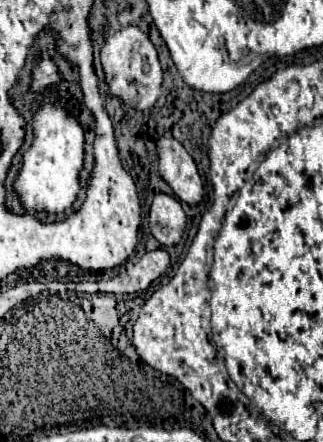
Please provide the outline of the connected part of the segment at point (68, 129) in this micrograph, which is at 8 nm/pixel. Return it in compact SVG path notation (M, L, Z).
M58 94L42 96L40 110L34 114L34 144L24 154L24 164L16 180L16 190L26 210L48 210L48 212L64 212L76 200L80 190L78 172L82 168L82 144L84 130L76 116L72 116L66 108L56 104Z

